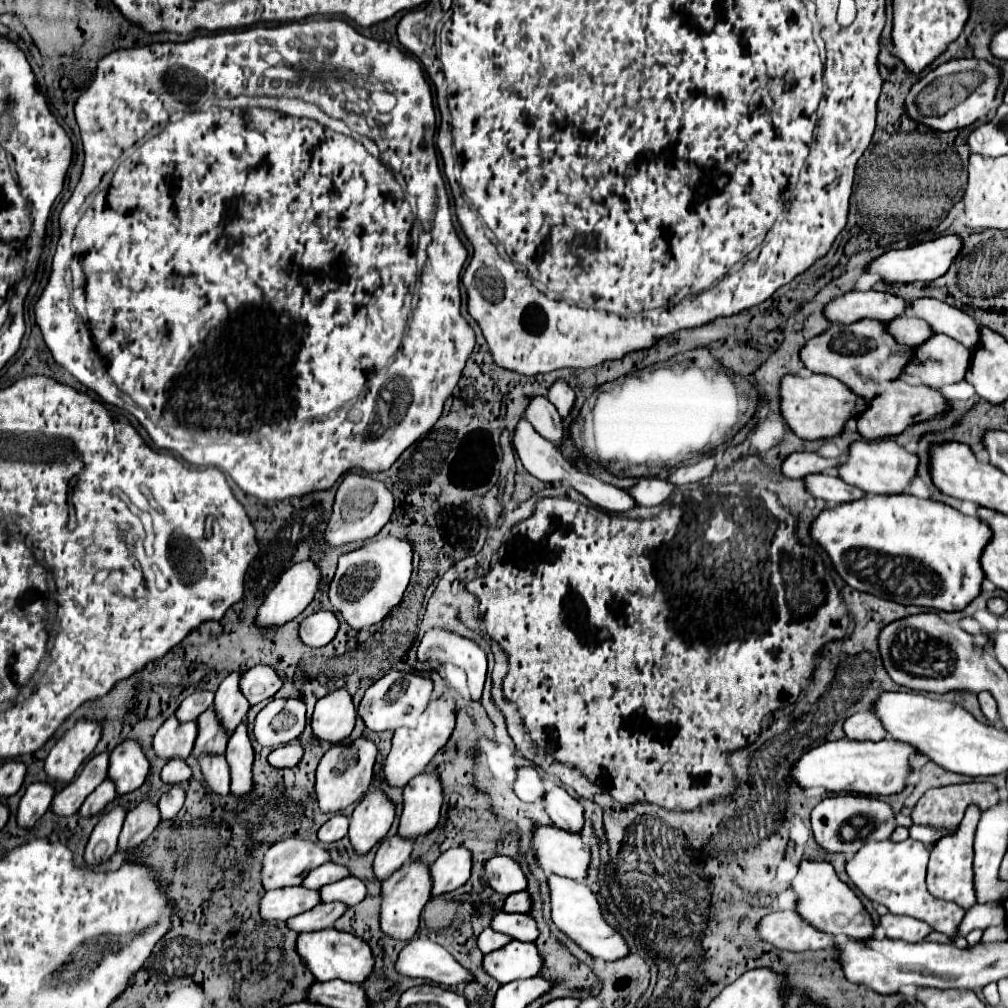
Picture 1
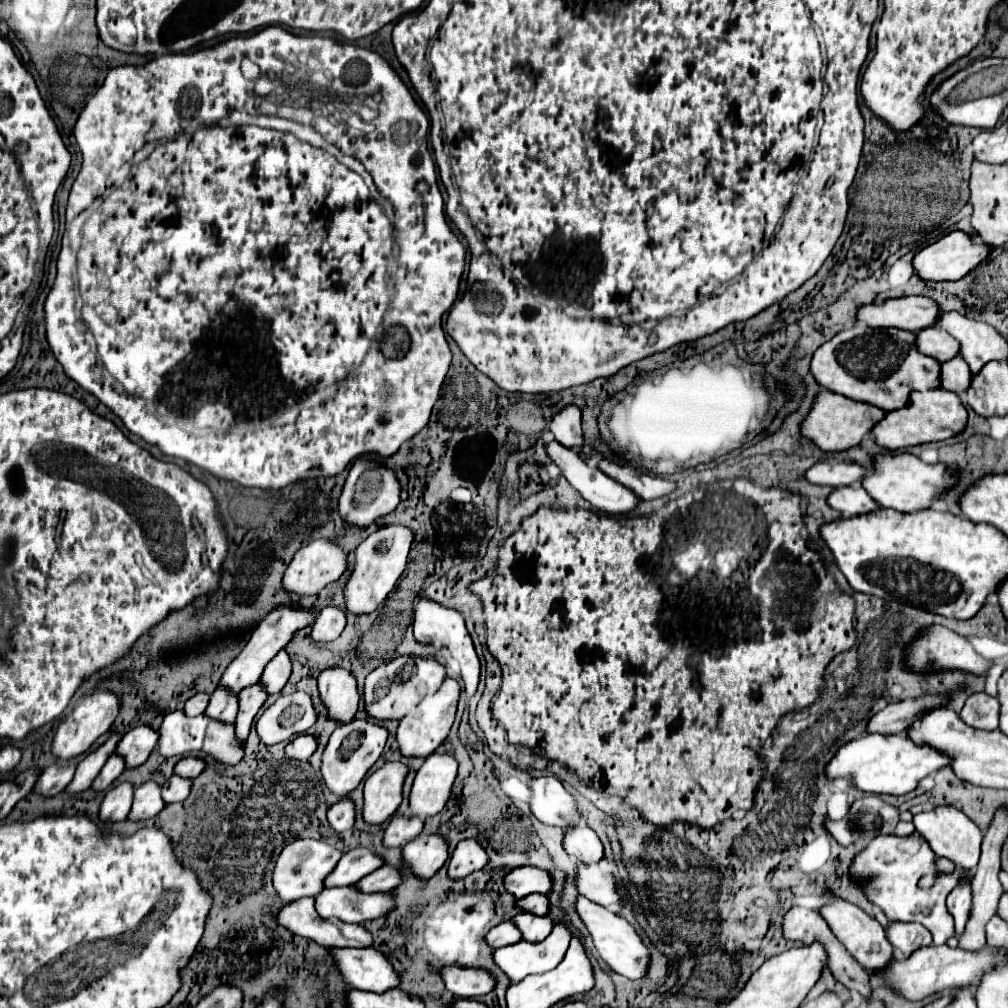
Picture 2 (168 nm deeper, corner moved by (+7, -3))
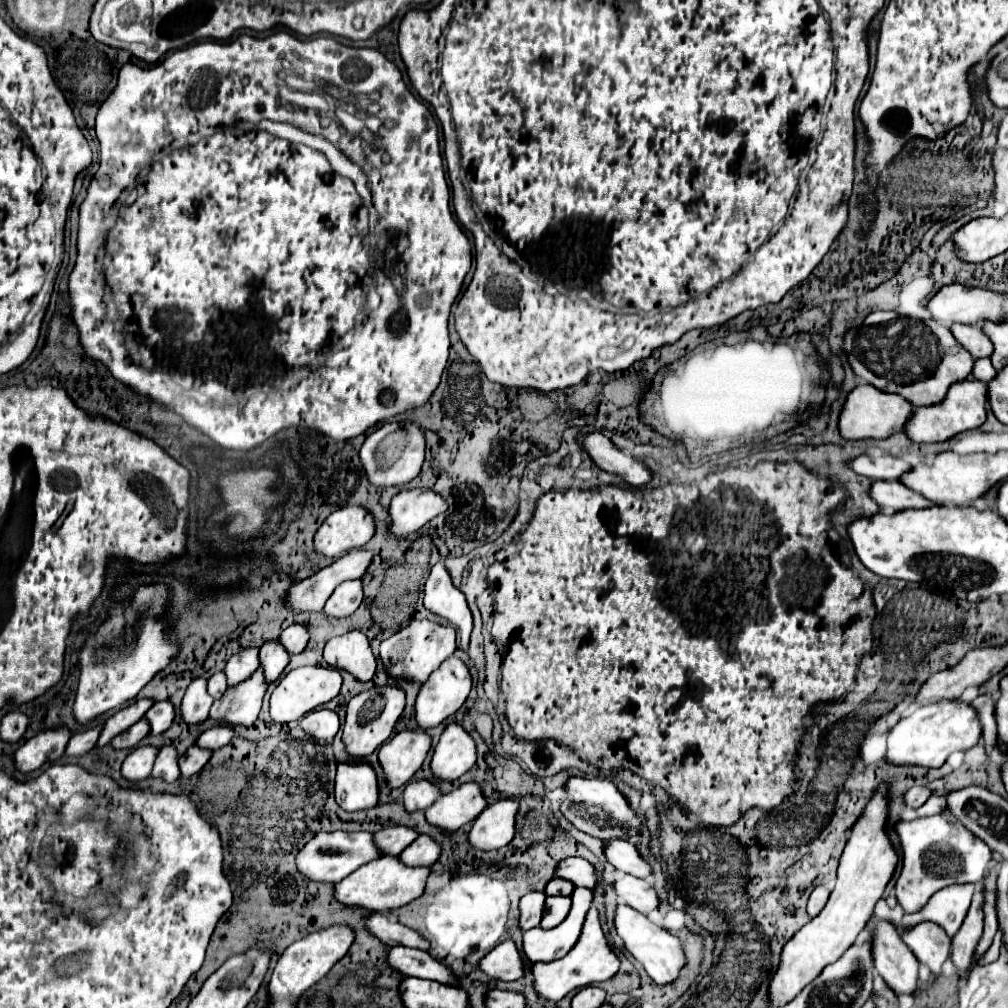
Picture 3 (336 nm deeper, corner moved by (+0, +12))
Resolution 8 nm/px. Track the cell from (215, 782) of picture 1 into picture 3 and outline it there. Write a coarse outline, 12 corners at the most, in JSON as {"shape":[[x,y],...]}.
{"shape":[[264,674],[214,700],[210,718],[252,726],[260,714]]}

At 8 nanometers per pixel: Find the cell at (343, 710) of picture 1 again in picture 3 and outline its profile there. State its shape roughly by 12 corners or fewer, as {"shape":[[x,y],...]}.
{"shape":[[358,630],[328,640],[324,660],[360,682],[372,680],[376,658]]}

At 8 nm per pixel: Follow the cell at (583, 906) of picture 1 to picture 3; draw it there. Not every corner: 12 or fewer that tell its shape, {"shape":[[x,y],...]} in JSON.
{"shape":[[616,904],[614,928],[656,984],[678,978],[676,936]]}

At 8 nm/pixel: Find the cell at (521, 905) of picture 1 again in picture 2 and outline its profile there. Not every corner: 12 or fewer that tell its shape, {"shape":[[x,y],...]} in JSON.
{"shape":[[541,893],[519,899],[517,905],[533,915],[549,913],[549,897]]}

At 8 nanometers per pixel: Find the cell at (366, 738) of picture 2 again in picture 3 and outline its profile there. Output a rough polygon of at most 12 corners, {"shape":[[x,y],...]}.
{"shape":[[380,686],[346,706],[342,742],[360,760],[382,746],[404,692]]}

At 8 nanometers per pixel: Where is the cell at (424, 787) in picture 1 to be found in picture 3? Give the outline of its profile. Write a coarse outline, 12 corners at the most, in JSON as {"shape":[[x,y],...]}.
{"shape":[[448,724],[432,756],[432,774],[454,782],[476,762],[476,744]]}

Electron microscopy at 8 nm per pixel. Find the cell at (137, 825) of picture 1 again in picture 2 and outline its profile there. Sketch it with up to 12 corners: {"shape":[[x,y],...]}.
{"shape":[[145,781],[135,791],[131,821],[151,819],[165,807],[161,787]]}

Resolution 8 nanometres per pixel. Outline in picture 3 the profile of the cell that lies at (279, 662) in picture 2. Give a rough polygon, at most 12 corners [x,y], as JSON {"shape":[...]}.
{"shape":[[292,624],[280,634],[280,644],[290,656],[308,644],[308,630]]}

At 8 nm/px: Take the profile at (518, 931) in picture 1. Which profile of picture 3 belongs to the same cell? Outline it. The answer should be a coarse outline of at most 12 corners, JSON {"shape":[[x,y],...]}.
{"shape":[[548,896],[542,928],[558,926],[568,916],[570,898]]}

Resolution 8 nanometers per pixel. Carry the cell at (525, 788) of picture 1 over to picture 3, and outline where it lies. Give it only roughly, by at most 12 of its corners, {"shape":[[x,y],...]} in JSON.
{"shape":[[570,776],[560,812],[600,840],[632,840],[640,820],[608,778]]}

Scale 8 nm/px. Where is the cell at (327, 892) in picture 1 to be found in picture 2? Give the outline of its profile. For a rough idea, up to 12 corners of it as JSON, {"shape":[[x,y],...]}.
{"shape":[[383,865],[363,877],[361,891],[391,891],[401,885],[399,869]]}

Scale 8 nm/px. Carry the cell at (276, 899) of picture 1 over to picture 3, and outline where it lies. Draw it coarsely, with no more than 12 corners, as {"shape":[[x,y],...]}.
{"shape":[[368,912],[366,930],[386,946],[428,950],[428,940],[380,912]]}

